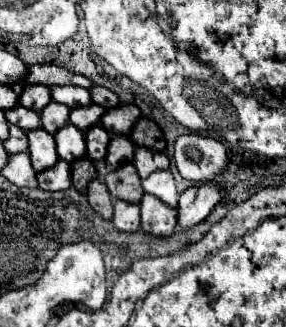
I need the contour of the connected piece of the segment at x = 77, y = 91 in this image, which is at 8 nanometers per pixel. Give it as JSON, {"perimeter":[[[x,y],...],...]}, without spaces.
{"perimeter":[[[57,86],[57,88],[51,88],[51,98],[55,102],[59,102],[59,104],[69,106],[69,108],[89,106],[93,102],[89,90],[79,88],[79,86]]]}

